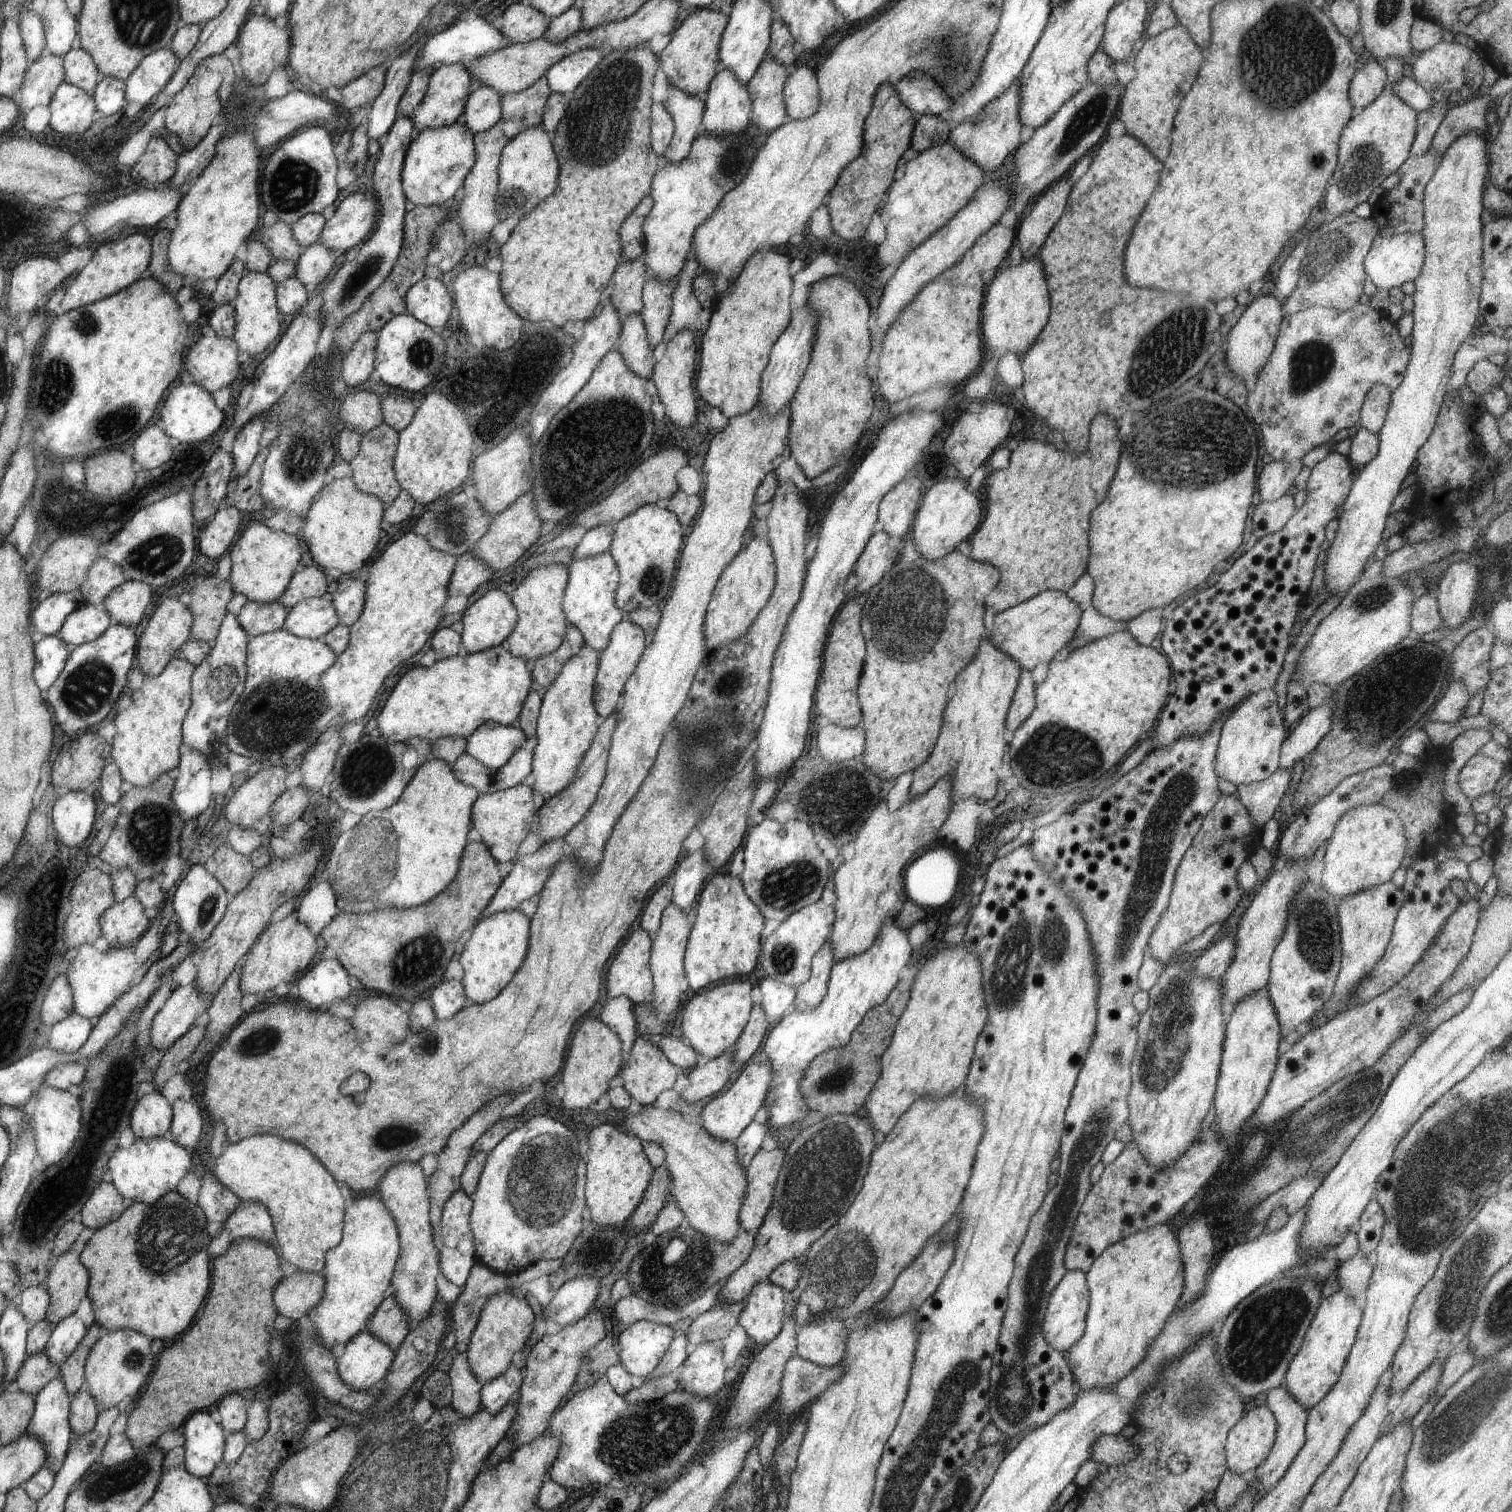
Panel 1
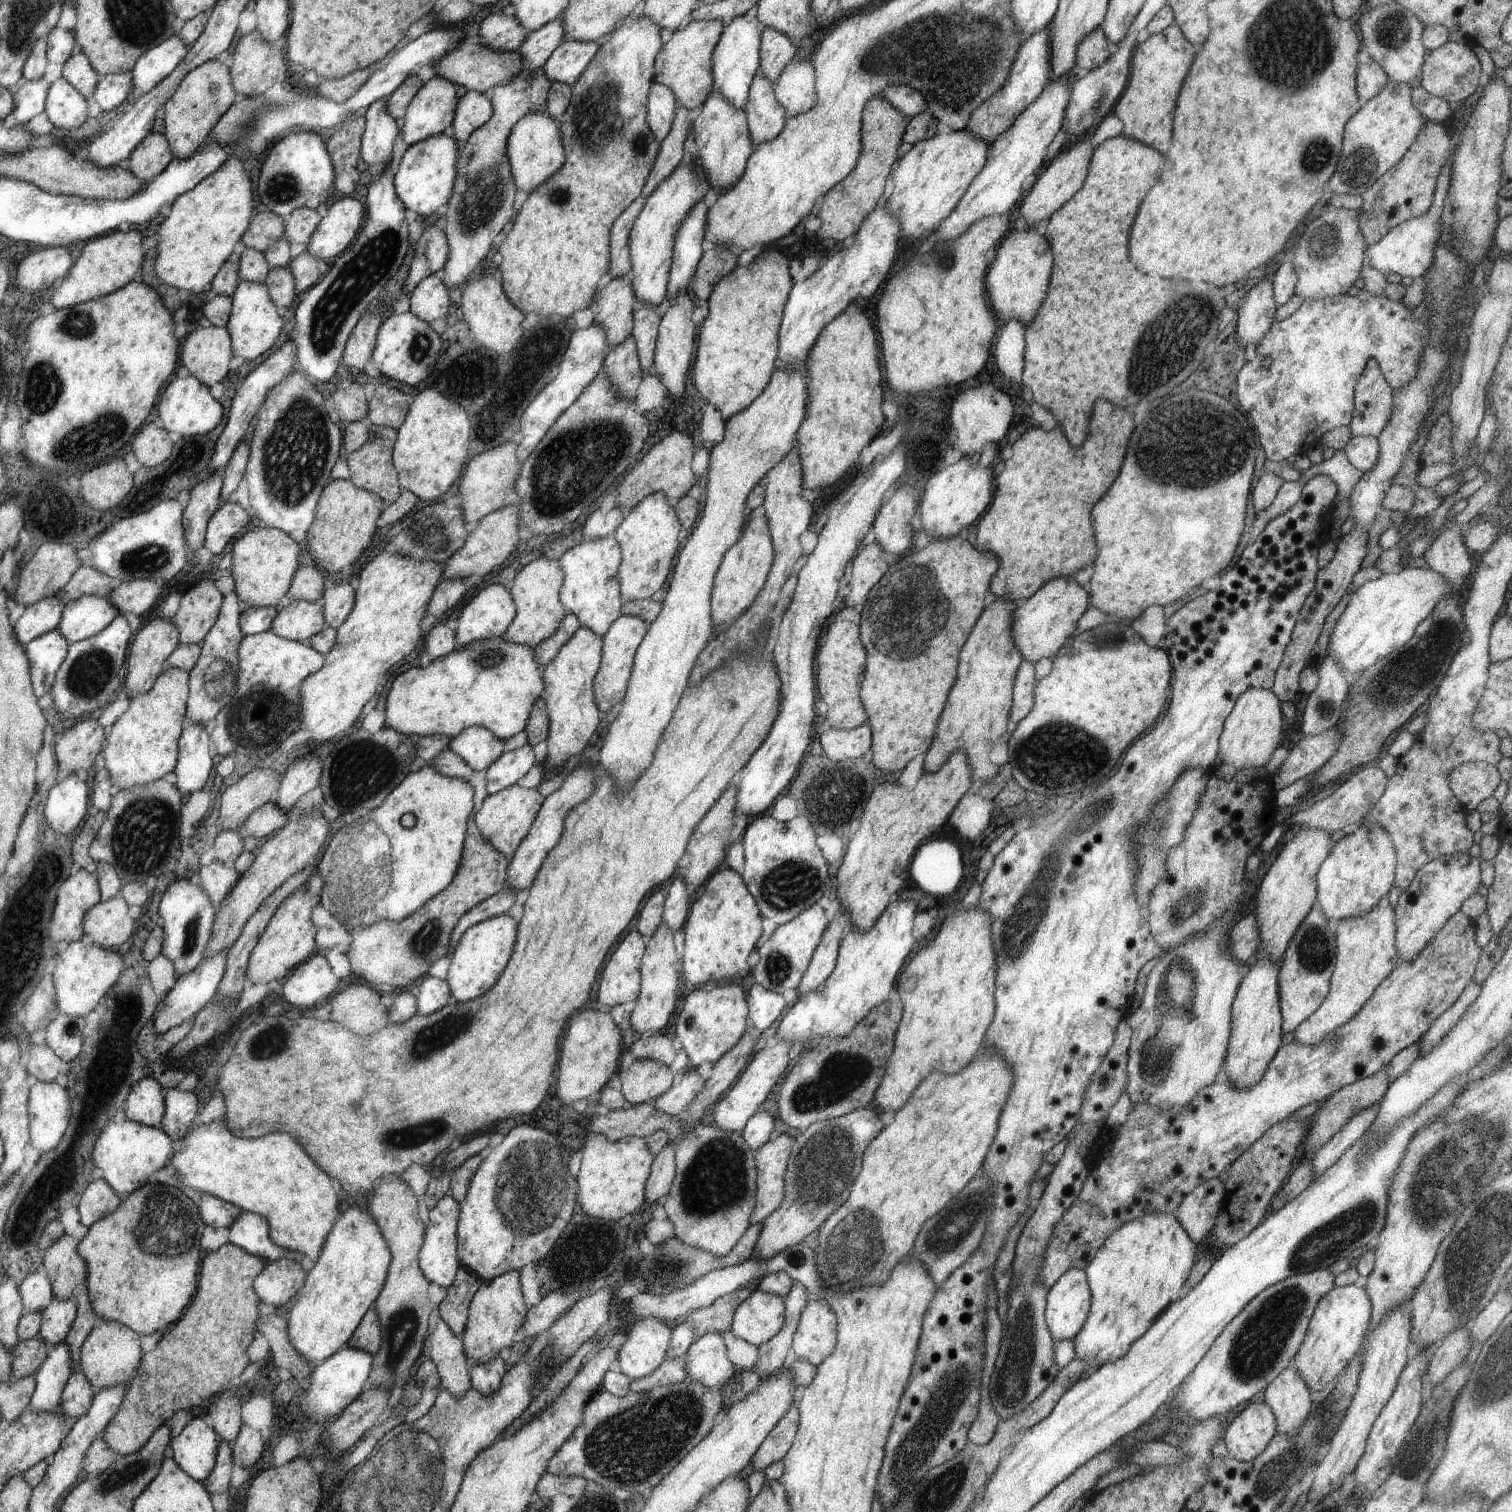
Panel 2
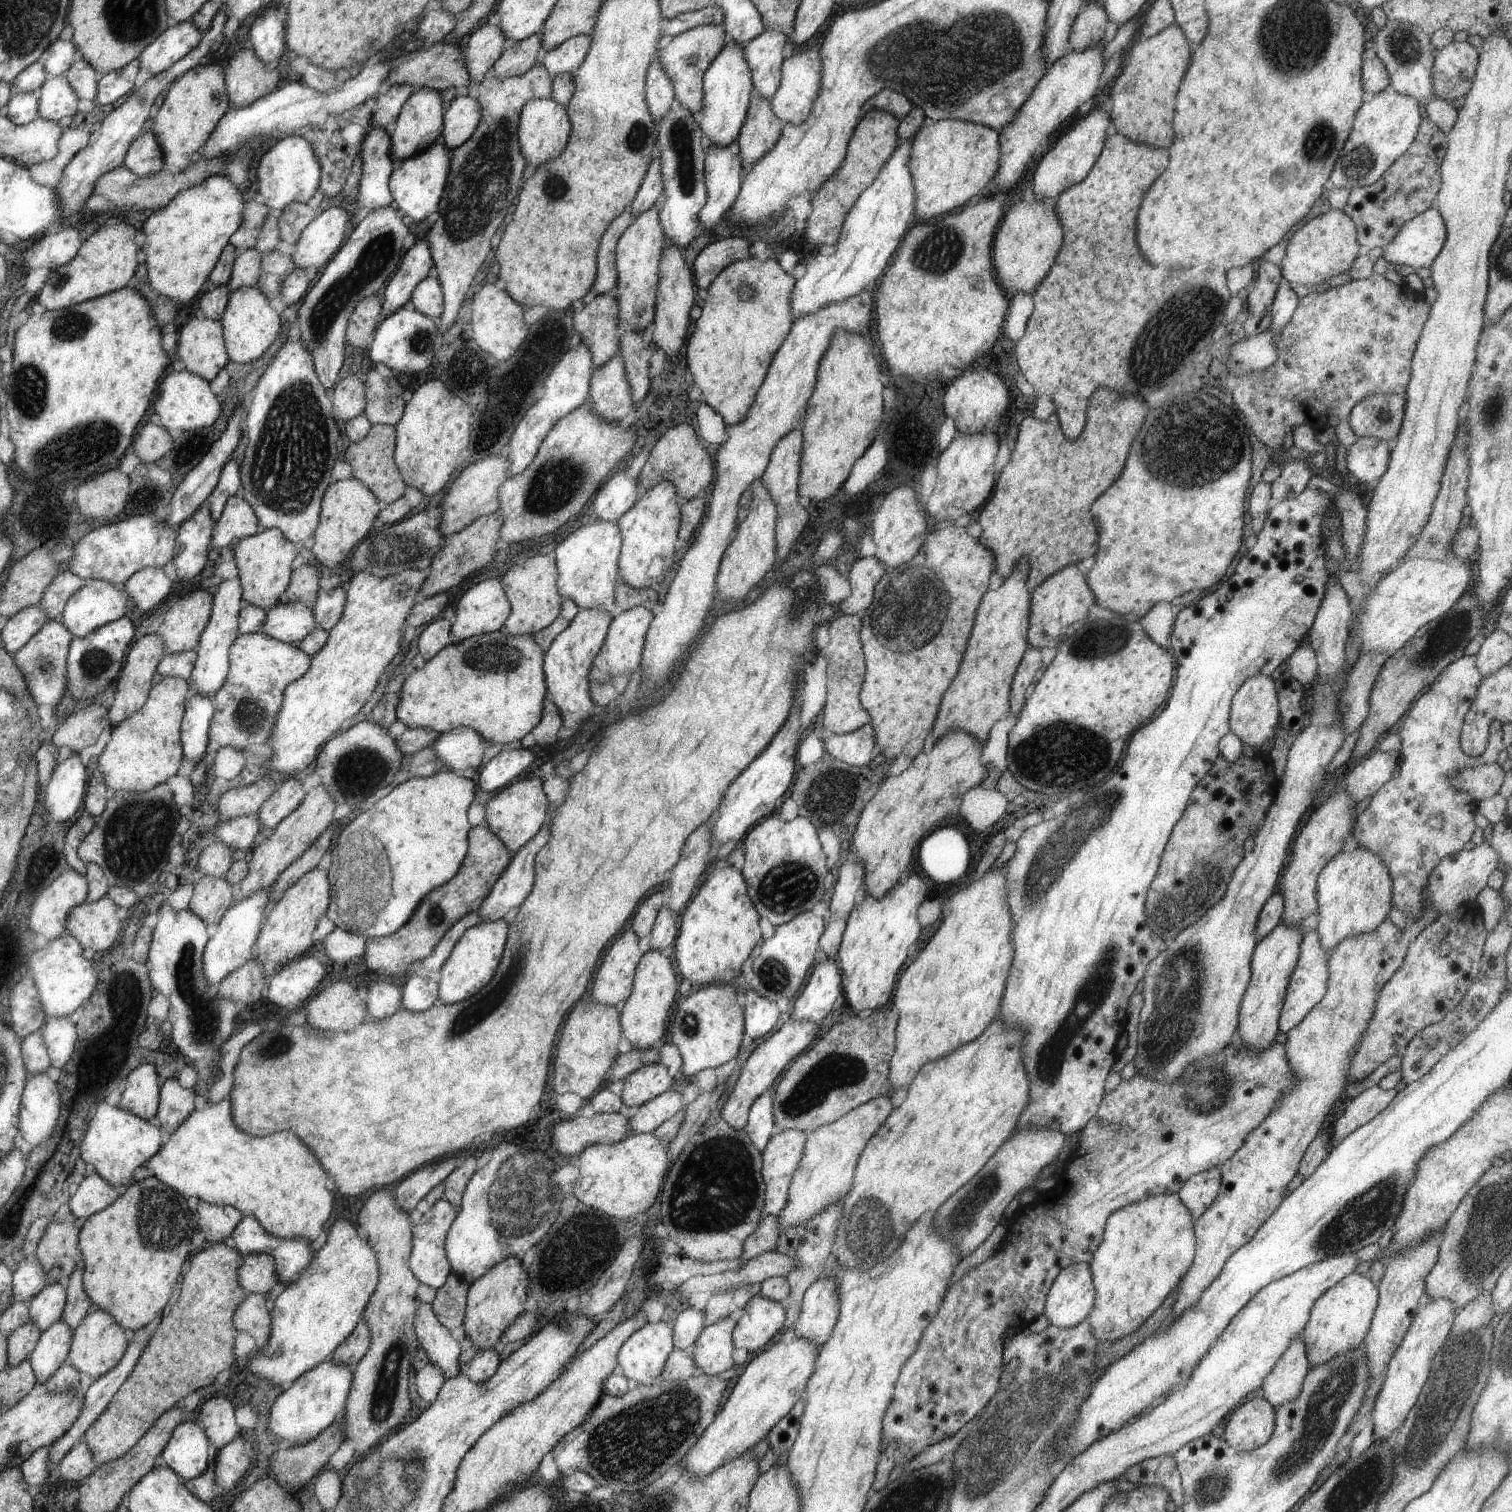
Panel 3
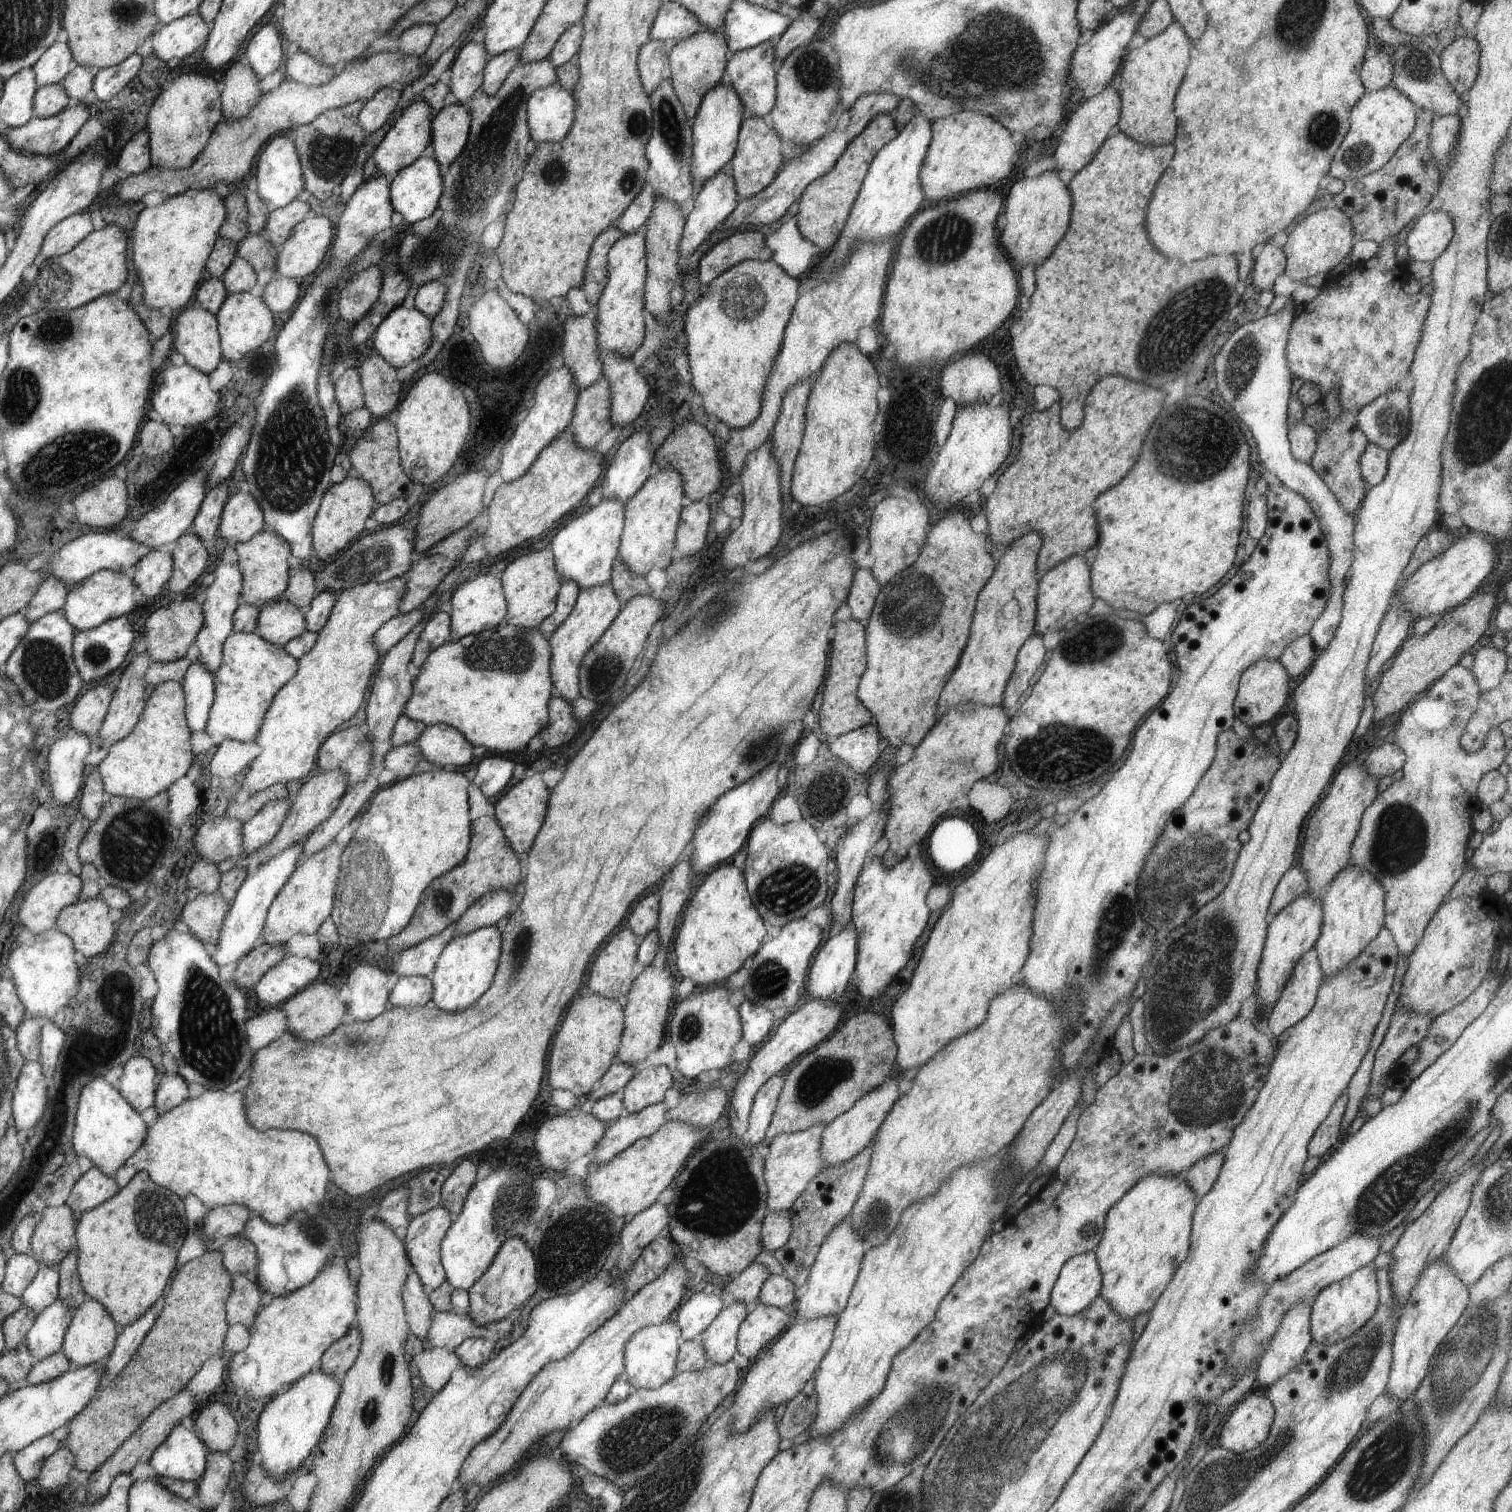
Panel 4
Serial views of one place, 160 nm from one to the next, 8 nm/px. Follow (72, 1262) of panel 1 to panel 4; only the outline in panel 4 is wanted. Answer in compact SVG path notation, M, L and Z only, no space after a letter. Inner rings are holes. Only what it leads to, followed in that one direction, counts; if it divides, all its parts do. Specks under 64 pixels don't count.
M64 1204L50 1207L40 1216L32 1235L31 1248L40 1266L56 1266L77 1246L73 1210Z

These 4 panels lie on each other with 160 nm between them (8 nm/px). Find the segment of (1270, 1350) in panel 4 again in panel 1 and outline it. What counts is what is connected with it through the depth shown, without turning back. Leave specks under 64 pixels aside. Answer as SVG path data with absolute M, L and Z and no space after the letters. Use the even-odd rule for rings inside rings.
M1285 1384L1272 1387L1266 1392L1266 1406L1274 1413L1277 1429L1275 1434L1275 1443L1271 1448L1270 1454L1266 1460L1250 1475L1257 1481L1257 1494L1262 1498L1270 1492L1280 1479L1286 1474L1290 1463L1306 1442L1305 1424L1307 1423L1308 1413L1306 1407L1303 1407L1288 1391Z

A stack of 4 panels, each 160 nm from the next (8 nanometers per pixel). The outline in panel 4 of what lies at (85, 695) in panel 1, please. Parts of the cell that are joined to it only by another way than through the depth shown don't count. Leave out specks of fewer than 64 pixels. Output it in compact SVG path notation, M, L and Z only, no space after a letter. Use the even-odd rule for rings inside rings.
M119 616L117 619L107 620L100 627L90 629L89 631L76 631L73 636L72 650L73 661L82 680L86 682L100 681L104 676L108 676L112 670L116 670L126 654L130 652L134 640L132 626L128 622L128 616Z

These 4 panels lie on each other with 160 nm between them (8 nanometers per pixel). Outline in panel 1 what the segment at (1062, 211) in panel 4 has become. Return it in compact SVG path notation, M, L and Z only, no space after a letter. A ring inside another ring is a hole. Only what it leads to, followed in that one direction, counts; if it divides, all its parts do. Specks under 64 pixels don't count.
M1037 258L1021 260L1018 266L1010 266L1007 262L995 274L988 278L988 285L985 292L985 299L981 310L981 329L982 340L986 341L986 350L992 352L992 358L1000 360L1005 354L1014 353L1018 356L1024 356L1026 350L1034 344L1038 338L1038 332L1046 326L1046 320L1050 316L1050 300L1048 300L1048 286L1046 278L1042 272Z

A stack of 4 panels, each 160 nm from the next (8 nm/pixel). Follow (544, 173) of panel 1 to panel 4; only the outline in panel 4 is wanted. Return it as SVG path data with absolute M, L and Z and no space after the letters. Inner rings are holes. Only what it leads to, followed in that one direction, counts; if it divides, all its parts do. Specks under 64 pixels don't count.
M560 83L534 91L528 101L530 136L536 143L560 143L576 118L576 98Z

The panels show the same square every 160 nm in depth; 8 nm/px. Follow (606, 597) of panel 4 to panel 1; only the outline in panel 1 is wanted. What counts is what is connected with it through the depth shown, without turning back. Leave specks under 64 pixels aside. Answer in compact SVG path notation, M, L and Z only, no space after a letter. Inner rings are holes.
M584 644L579 654L561 668L557 679L546 689L541 699L537 733L531 746L531 772L534 776L532 789L542 798L543 806L573 782L598 732L598 714L594 708L593 696L595 676L599 670L600 654L597 649Z

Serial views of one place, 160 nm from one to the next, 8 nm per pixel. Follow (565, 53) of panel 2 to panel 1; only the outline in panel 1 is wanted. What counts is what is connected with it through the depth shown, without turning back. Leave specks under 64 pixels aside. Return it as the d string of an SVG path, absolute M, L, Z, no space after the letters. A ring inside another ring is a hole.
M610 48L585 49L554 64L545 76L552 92L560 93L570 100L574 96L574 91L601 64L609 52Z

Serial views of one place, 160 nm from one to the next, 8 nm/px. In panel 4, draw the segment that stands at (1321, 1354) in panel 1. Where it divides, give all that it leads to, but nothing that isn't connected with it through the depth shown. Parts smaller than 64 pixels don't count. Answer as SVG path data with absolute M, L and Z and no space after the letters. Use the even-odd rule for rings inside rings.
M1372 1264L1359 1268L1318 1293L1311 1306L1311 1338L1318 1344L1332 1346L1352 1336L1366 1324L1379 1307L1377 1270Z

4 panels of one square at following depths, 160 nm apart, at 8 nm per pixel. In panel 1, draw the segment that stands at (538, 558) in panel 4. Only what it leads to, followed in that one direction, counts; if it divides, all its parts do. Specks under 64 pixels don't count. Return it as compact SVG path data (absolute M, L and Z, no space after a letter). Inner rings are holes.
M551 564L533 570L514 590L513 604L517 607L517 626L505 640L505 646L515 657L535 661L561 646L570 627L564 611L564 596L568 588L569 569Z

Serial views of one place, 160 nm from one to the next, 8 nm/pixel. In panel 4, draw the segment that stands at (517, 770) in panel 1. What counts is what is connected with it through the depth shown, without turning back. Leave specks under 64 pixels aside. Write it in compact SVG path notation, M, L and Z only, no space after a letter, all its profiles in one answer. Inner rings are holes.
M499 755L484 758L477 764L474 786L495 800L510 787L516 765L514 758L510 760Z

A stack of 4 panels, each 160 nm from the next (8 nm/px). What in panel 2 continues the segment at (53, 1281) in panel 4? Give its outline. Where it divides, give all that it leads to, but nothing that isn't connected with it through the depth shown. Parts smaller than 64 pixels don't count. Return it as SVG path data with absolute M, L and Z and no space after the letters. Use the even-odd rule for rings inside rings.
M73 1297L67 1301L52 1299L52 1302L40 1311L42 1324L38 1338L46 1341L50 1347L55 1347L65 1341L73 1328L77 1311L76 1300Z

